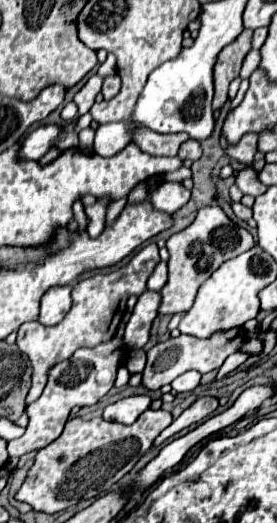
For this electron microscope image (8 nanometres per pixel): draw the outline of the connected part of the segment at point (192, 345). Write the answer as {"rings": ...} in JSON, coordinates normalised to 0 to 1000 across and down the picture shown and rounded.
{"rings":[[[845,627],[823,635],[787,635],[765,646],[700,646],[679,639],[650,639],[643,646],[606,646],[599,654],[578,654],[563,662],[549,662],[534,669],[534,692],[527,704],[513,711],[513,738],[527,746],[578,746],[592,734],[614,734],[628,723],[643,723],[650,715],[679,711],[679,707],[715,707],[722,715],[744,715],[758,707],[787,707],[809,688],[859,669],[859,662],[881,650],[881,631],[874,627]]]}

